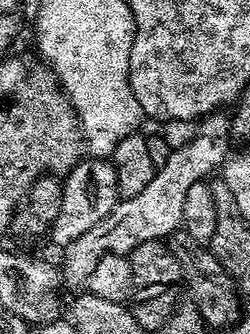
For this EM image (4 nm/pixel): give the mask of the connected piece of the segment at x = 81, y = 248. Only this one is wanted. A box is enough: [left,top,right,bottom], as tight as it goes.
[63,110,231,281]

